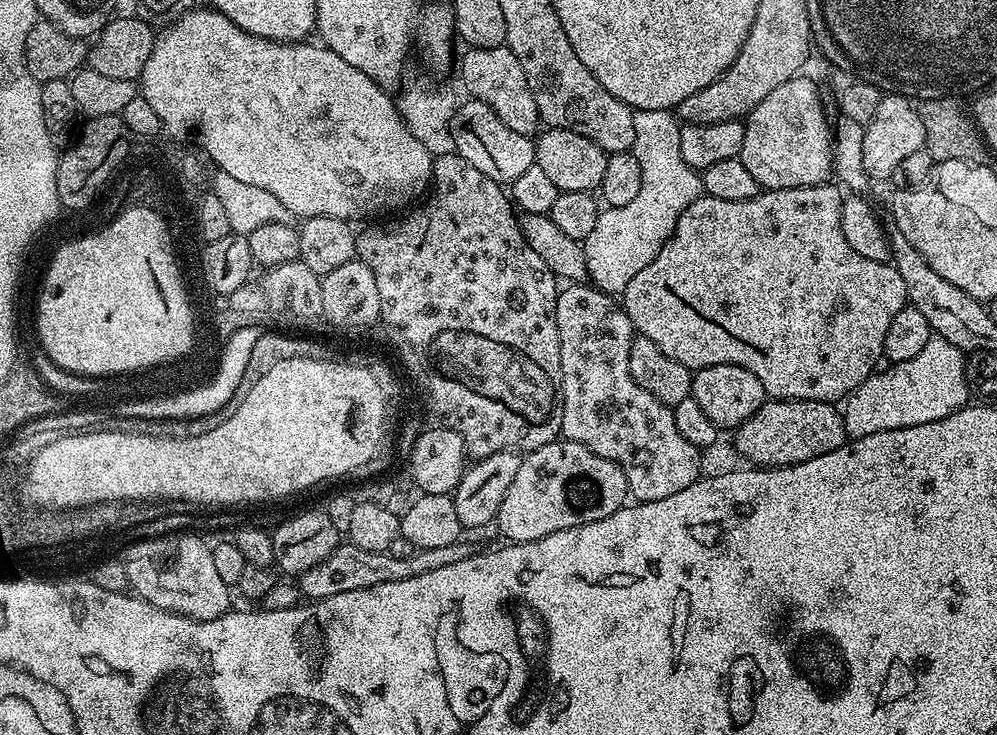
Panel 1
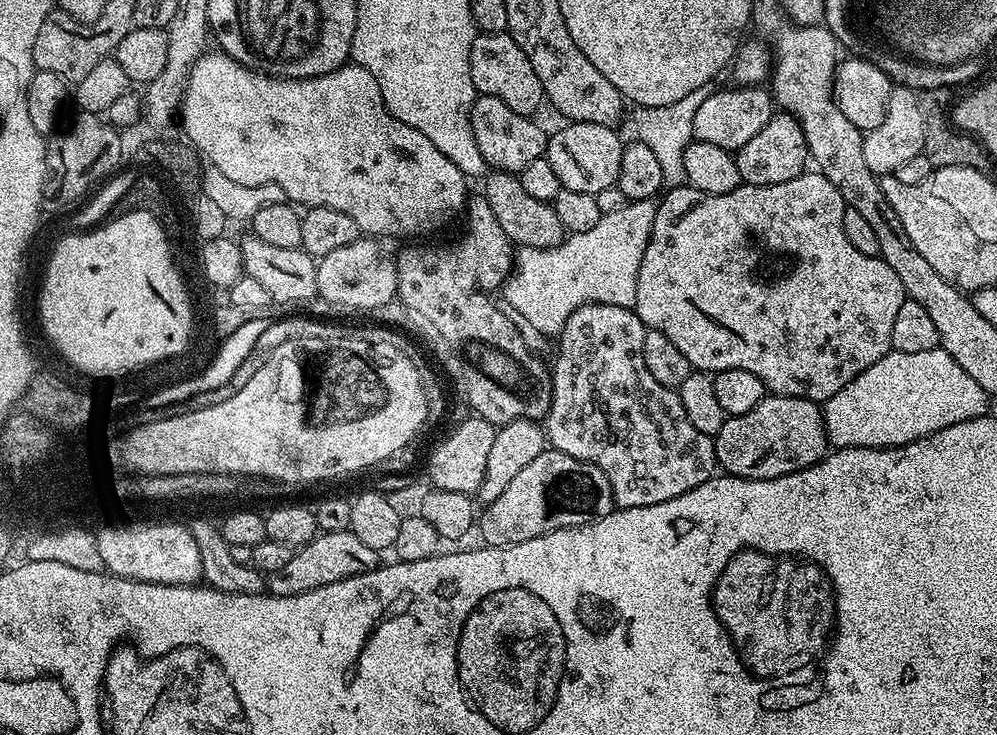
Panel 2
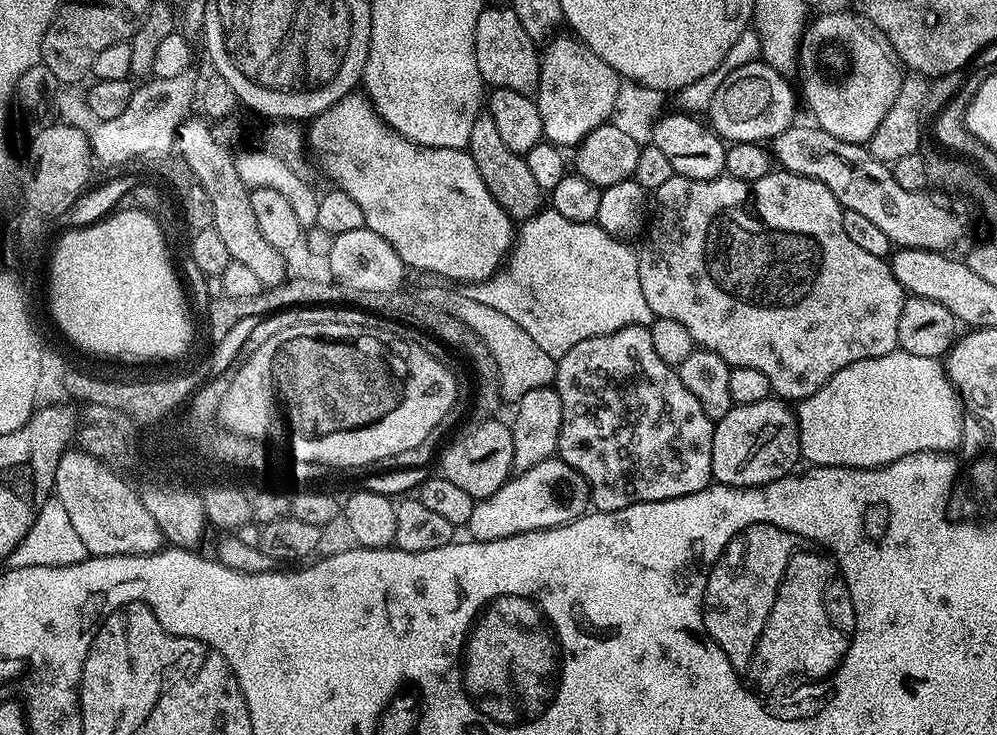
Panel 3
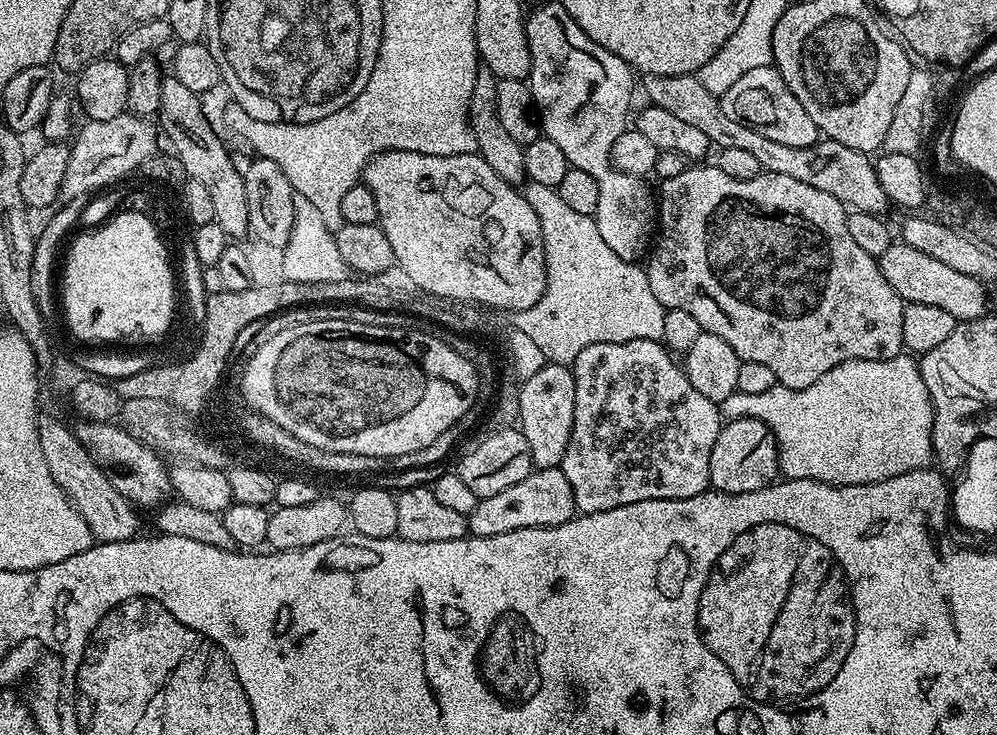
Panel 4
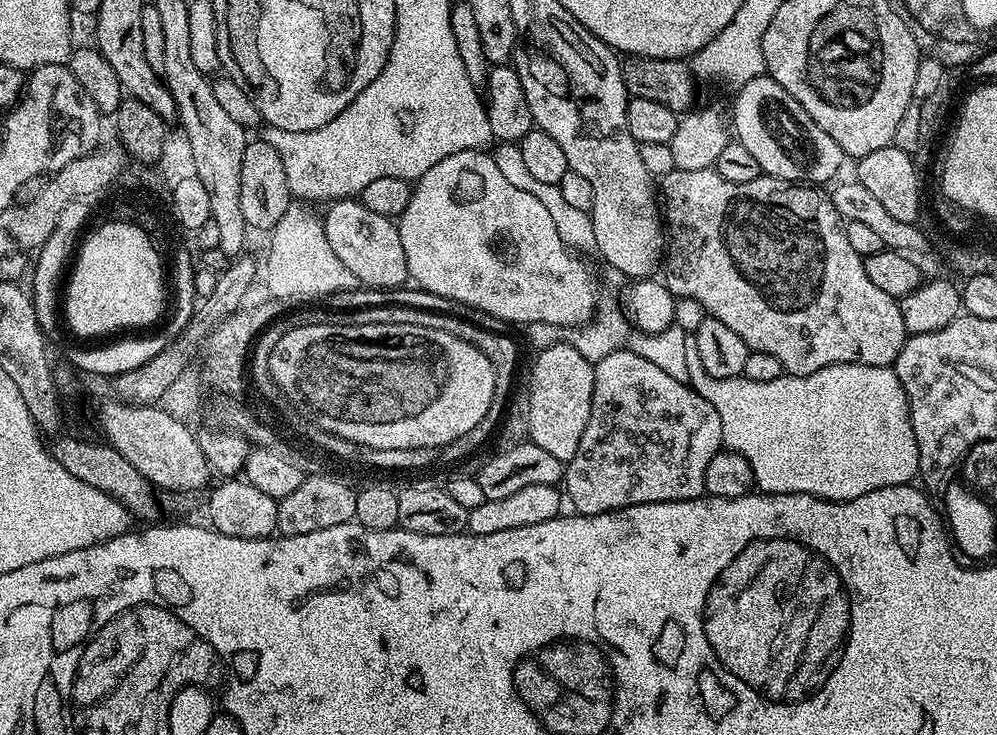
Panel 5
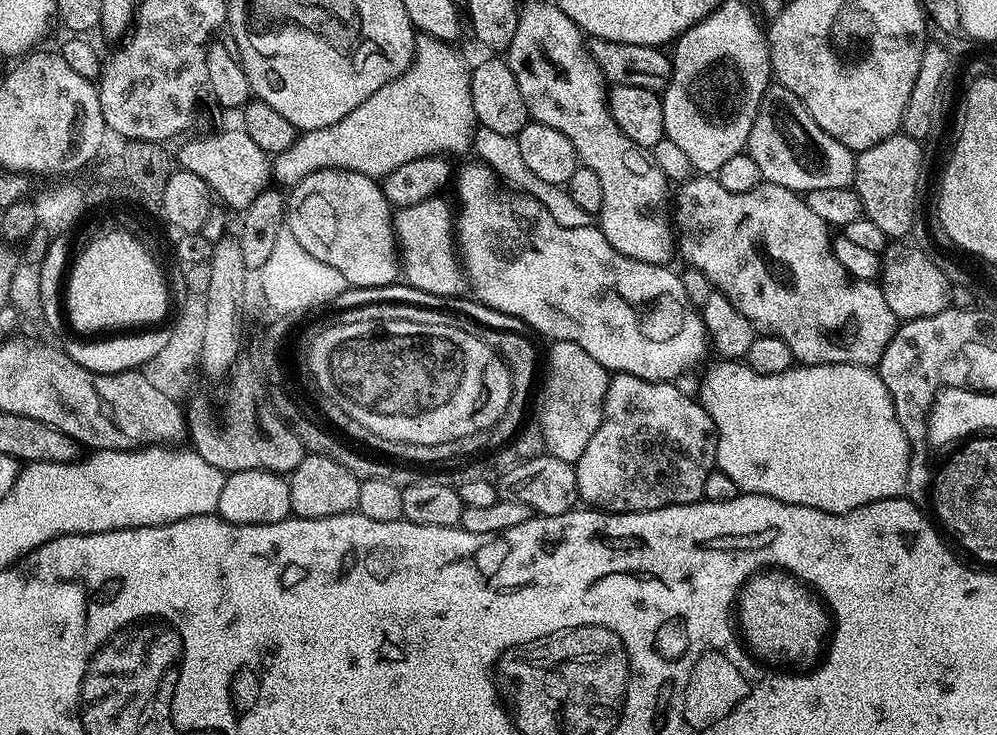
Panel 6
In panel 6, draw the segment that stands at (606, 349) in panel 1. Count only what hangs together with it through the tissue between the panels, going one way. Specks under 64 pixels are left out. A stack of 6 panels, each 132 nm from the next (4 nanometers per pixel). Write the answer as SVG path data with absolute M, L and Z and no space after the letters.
M617 372L608 381L604 420L574 467L579 499L593 510L645 512L675 504L698 504L704 499L706 478L716 468L716 427L699 399L682 394L675 383Z

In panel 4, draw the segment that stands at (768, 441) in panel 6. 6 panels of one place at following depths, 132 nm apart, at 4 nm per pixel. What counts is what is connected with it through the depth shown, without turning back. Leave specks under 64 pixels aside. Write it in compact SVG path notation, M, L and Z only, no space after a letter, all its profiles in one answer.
M908 354L885 360L842 362L834 366L834 370L826 370L814 386L806 386L802 390L776 384L763 394L736 391L724 400L722 412L728 420L761 420L772 430L780 455L781 473L789 480L869 484L906 474L910 470L927 468L934 460L932 399L926 390L926 382L922 382L919 363Z

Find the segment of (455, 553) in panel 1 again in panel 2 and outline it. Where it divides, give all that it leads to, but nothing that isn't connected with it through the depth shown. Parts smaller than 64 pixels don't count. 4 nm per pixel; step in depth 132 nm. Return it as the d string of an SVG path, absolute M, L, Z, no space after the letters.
M352 531L320 532L311 541L299 545L293 551L290 562L279 570L267 573L266 588L274 596L293 596L318 586L330 586L330 582L342 582L342 578L354 578L354 574L366 574L381 563L381 553L366 546Z

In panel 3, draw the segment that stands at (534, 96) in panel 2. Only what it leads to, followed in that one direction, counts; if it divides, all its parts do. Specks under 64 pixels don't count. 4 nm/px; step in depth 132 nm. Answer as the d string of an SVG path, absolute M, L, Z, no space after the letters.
M485 6L478 14L476 33L474 34L474 58L478 58L478 74L485 85L492 88L514 90L523 96L532 96L540 85L541 53L537 50L537 41L522 30L518 14L510 6L492 8Z

